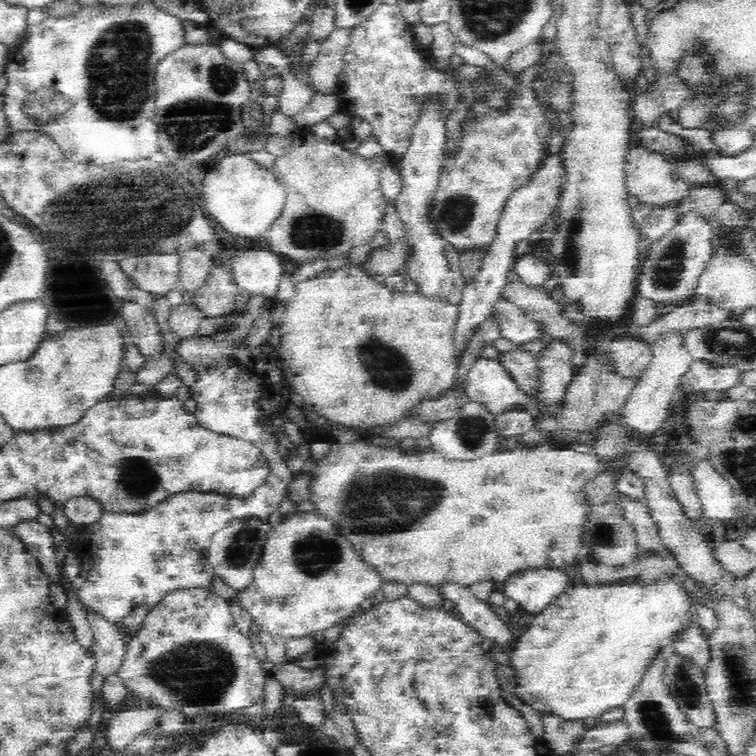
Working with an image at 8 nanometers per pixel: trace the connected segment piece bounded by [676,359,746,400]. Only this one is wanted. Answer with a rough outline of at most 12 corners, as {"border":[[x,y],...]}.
{"border":[[694,360],[681,379],[679,394],[725,391],[746,372],[730,365]]}

